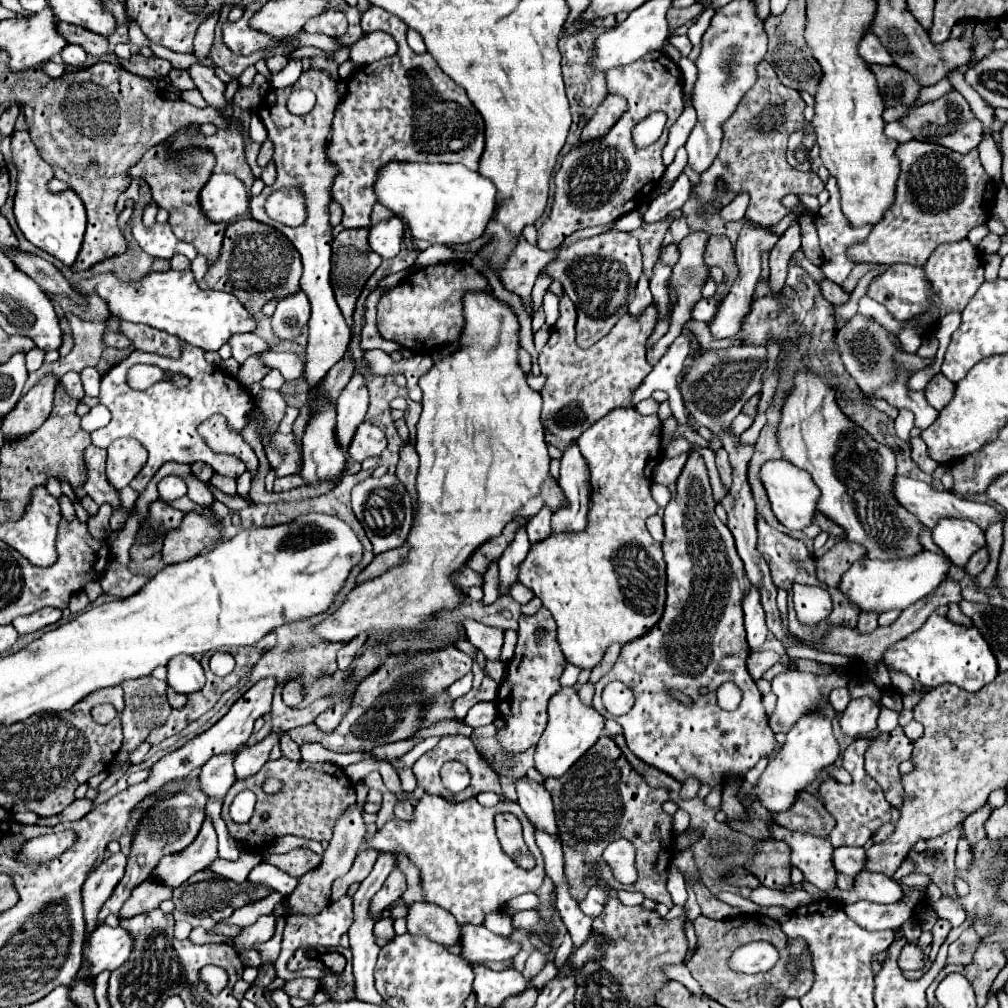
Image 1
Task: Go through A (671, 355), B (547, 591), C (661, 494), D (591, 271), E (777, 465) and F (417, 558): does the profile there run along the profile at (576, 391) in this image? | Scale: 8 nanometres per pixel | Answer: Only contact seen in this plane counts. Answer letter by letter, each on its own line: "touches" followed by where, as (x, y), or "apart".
A: touches (638, 385)
B: touches (599, 419)
C: apart
D: touches (576, 320)
E: apart
F: touches (540, 417)

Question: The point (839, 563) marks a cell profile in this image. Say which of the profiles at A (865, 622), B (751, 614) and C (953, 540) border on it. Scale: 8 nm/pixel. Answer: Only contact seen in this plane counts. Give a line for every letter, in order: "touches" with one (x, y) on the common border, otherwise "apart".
A: apart
B: apart
C: apart

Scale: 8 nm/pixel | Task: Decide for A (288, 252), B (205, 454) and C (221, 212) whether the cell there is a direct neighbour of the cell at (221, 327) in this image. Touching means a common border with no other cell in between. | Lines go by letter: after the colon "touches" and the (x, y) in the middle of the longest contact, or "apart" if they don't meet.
A: touches (231, 294)
B: touches (194, 344)
C: apart

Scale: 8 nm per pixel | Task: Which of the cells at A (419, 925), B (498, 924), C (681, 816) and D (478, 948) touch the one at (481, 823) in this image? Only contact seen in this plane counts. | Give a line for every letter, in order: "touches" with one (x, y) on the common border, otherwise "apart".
A: touches (445, 910)
B: touches (491, 913)
C: apart
D: touches (471, 923)

